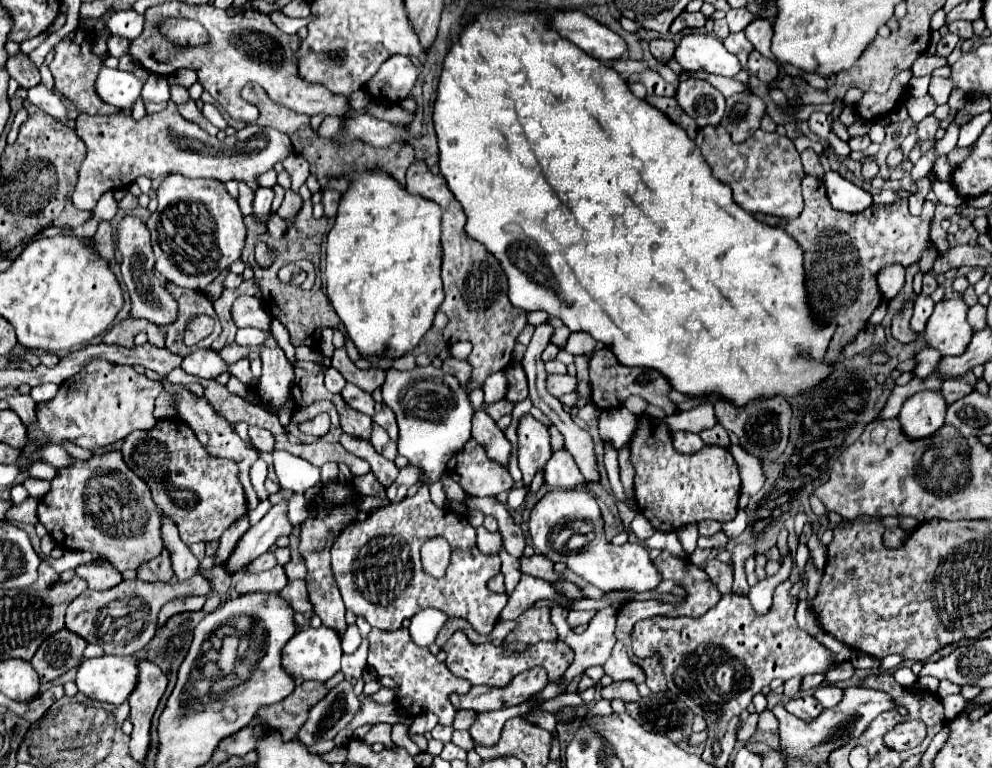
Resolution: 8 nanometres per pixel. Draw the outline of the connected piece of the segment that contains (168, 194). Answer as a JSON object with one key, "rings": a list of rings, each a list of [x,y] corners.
{"rings":[[[168,175],[158,187],[158,209],[148,219],[156,271],[170,283],[204,291],[244,249],[246,225],[234,197],[218,179],[188,179]]]}

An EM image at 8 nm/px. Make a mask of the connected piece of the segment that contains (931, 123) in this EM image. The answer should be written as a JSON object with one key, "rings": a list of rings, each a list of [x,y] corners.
{"rings":[[[928,115],[924,121],[920,121],[918,125],[918,139],[924,141],[924,139],[932,139],[934,133],[940,129],[940,121],[934,117],[934,115]]]}

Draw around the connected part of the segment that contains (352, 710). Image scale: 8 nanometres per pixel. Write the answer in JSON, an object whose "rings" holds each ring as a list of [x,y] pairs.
{"rings":[[[346,677],[336,685],[326,699],[312,707],[308,721],[298,731],[298,739],[304,745],[314,745],[322,739],[334,739],[340,729],[344,729],[354,715],[360,711],[360,699],[352,691],[352,683]]]}

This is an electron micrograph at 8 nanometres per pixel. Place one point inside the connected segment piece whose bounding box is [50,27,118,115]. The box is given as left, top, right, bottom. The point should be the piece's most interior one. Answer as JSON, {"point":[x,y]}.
{"point":[74,68]}

